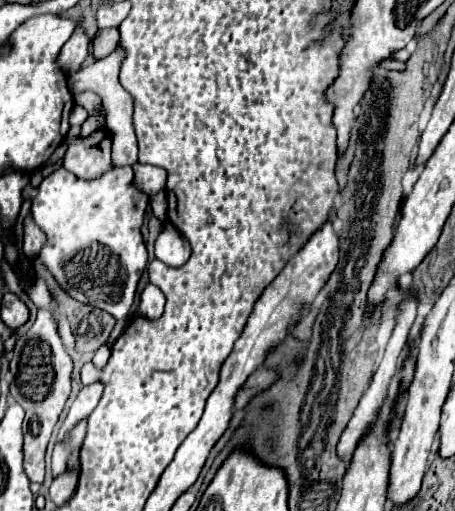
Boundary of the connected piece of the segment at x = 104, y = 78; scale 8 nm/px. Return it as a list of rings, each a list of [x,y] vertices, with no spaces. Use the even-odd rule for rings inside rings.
[[[116,47],[108,57],[98,59],[96,63],[92,63],[68,77],[68,87],[74,95],[84,93],[84,91],[94,91],[102,99],[104,109],[106,109],[106,129],[112,135],[114,167],[134,165],[138,161],[138,145],[136,145],[136,135],[132,129],[132,97],[124,91],[124,87],[118,81],[118,71],[120,71],[122,61],[124,61],[124,49]]]

